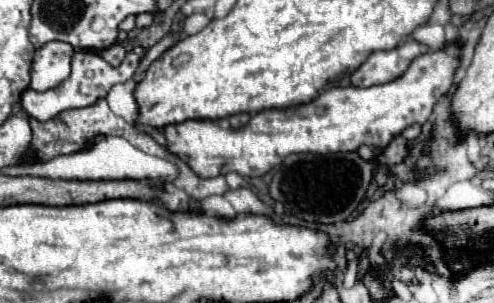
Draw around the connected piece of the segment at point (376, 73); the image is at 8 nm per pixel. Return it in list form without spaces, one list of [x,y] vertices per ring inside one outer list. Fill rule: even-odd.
[[[413,39],[401,43],[397,49],[391,51],[377,51],[357,71],[351,73],[351,85],[371,87],[379,83],[389,83],[397,79],[409,67],[409,63],[425,51],[429,51],[429,47],[423,47]]]

